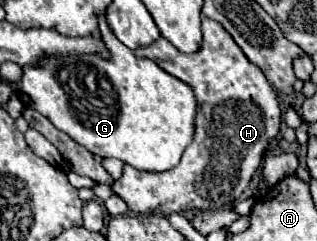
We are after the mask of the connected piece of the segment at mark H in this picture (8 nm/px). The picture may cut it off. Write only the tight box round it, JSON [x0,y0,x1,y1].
[113,18,281,214]

